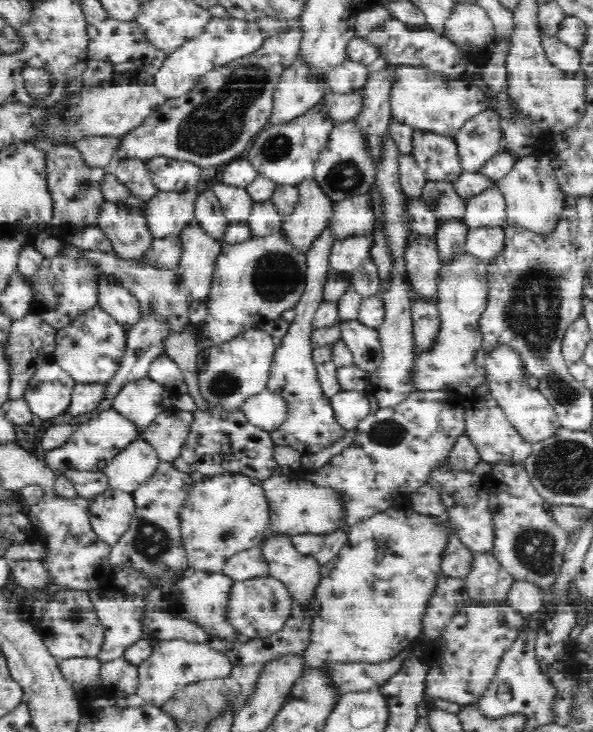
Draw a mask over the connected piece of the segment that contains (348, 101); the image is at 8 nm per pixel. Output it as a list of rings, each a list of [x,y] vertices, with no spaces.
[[[362,89],[344,94],[330,92],[320,105],[334,117],[334,122],[356,120],[366,108],[366,95]]]

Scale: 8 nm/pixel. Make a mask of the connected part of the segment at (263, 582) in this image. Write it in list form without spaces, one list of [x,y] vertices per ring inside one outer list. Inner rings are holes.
[[[271,576],[268,578],[235,581],[230,596],[228,619],[234,627],[250,639],[266,639],[280,630],[294,614],[294,604],[284,585]]]

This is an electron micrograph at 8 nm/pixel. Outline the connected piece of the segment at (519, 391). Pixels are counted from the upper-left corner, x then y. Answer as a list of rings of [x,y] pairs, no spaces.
[[[502,348],[494,352],[490,358],[486,356],[486,367],[488,367],[487,385],[491,396],[508,418],[510,425],[532,445],[552,439],[552,436],[561,430],[556,412],[544,396],[538,390],[528,390],[526,376],[521,372],[521,364],[517,360],[515,352],[509,348]]]

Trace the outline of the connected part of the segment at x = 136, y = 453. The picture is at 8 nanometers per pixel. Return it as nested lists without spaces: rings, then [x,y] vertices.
[[[139,439],[106,468],[109,488],[131,495],[136,489],[157,474],[161,461],[157,452]]]

